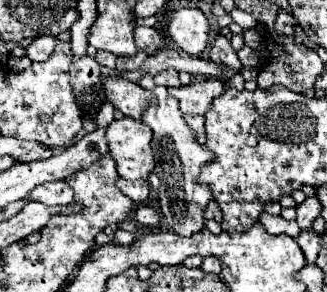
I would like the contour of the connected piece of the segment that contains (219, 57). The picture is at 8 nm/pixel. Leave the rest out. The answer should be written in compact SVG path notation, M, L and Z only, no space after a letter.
M217 36L211 50L209 50L209 60L215 60L217 64L223 64L227 68L227 76L223 76L221 80L227 82L229 78L233 78L235 74L239 74L241 62L237 58L237 52L231 48L229 40L225 36Z

